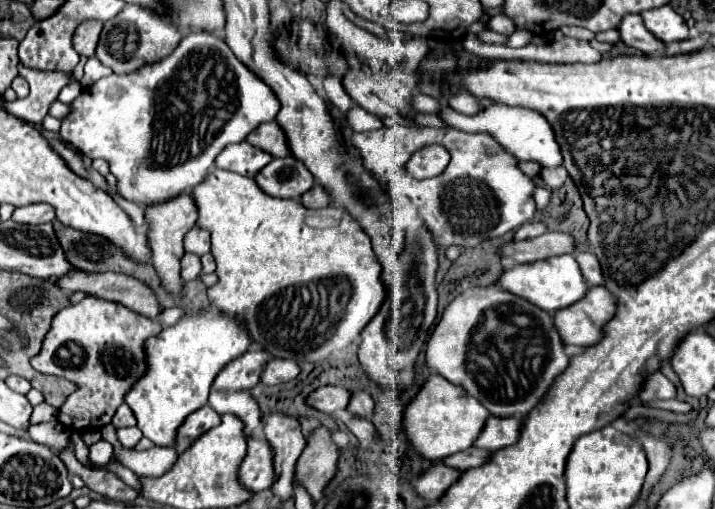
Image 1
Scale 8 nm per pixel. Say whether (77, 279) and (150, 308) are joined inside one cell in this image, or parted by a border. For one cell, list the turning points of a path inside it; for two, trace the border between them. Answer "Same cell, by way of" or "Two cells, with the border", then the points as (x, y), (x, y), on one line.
Same cell, by way of (115, 293)

